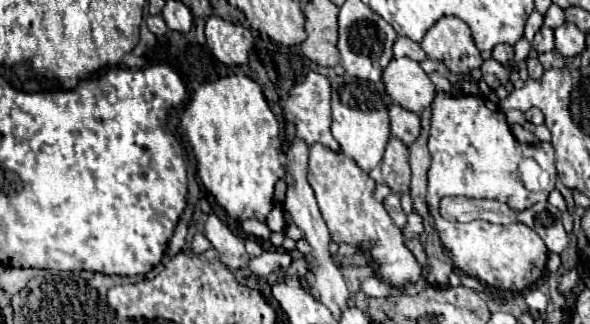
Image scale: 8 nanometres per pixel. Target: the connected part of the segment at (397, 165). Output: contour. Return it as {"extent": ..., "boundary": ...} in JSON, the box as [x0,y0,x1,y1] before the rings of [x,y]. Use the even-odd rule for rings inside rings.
{"extent":[370,138,410,194],"boundary":[[[390,138],[382,162],[374,170],[370,170],[370,176],[378,184],[388,184],[392,188],[392,192],[396,192],[396,194],[408,192],[408,188],[410,188],[408,160],[410,160],[408,146],[402,146],[402,142],[398,142],[398,138]]]}

